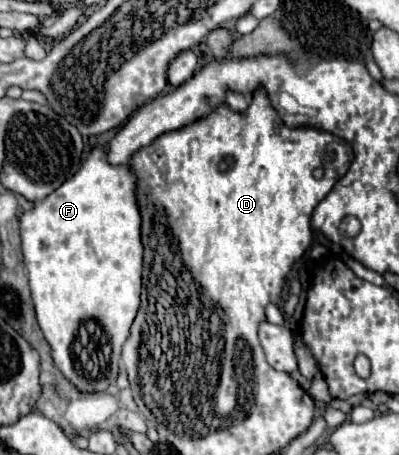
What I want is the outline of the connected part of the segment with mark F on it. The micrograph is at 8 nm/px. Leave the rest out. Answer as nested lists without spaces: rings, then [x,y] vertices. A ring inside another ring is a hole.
[[[93,148],[87,160],[81,164],[79,172],[65,180],[55,192],[51,192],[45,200],[35,202],[35,206],[21,216],[21,242],[23,242],[23,258],[25,258],[25,268],[29,274],[29,286],[31,286],[31,296],[35,302],[35,312],[37,312],[37,322],[45,334],[45,340],[53,348],[53,360],[55,366],[83,392],[99,392],[105,390],[117,376],[119,372],[119,356],[121,356],[121,346],[129,336],[131,322],[137,314],[139,308],[139,294],[141,294],[141,270],[143,270],[143,242],[141,242],[141,216],[139,216],[139,206],[135,200],[135,174],[131,172],[129,166],[111,166],[107,162],[107,150],[105,148]]]

